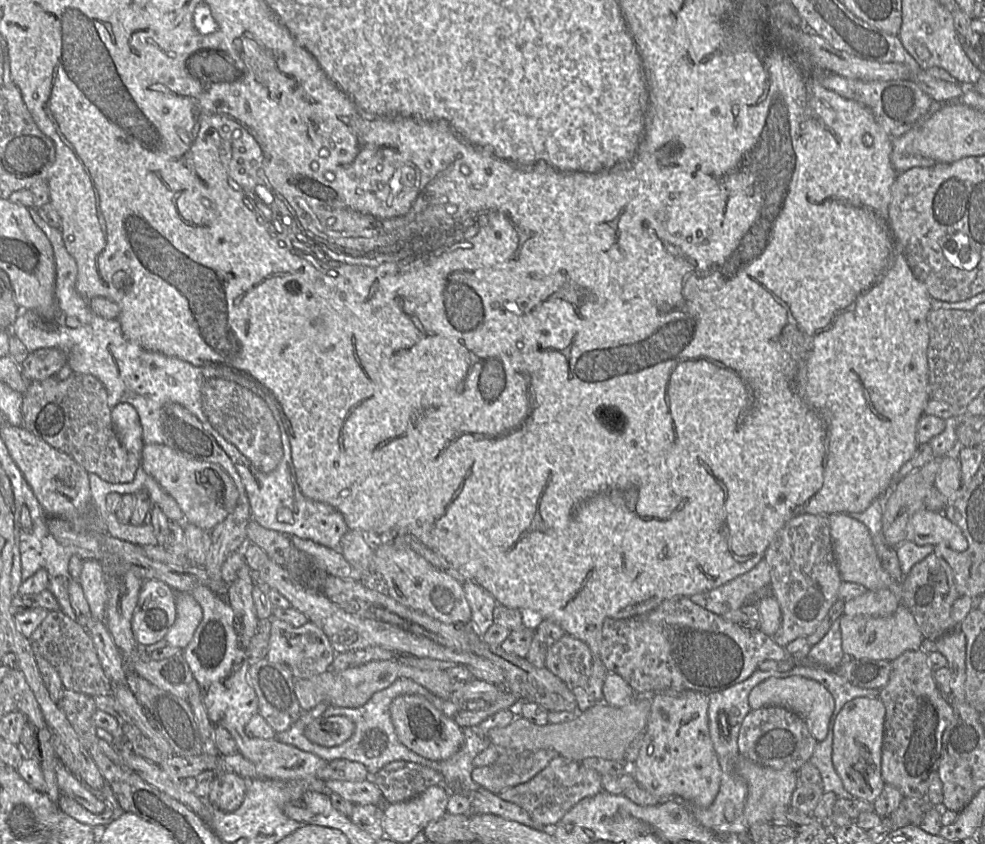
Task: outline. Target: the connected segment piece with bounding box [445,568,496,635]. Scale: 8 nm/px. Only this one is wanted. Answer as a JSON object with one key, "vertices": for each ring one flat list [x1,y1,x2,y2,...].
{"vertices":[[454,568,446,569,449,575,456,578,464,588,465,596,471,611,471,622,479,635,483,635,493,623,493,610,496,605,494,596,474,581,467,581]]}

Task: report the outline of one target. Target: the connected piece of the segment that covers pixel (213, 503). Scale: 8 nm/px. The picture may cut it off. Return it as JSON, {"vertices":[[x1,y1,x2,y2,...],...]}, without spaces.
{"vertices":[[145,444,140,461,145,472,177,502,184,520,203,530,211,532,237,505,237,487,218,464,185,458,166,444]]}

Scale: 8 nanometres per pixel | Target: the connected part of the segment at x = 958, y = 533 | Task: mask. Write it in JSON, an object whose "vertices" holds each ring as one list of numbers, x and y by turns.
{"vertices":[[922,509,908,522,908,538,917,545,946,544,952,550,963,552,968,542,961,529,951,522,944,512]]}

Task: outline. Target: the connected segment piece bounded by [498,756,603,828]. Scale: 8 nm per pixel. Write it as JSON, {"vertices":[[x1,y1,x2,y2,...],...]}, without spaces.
{"vertices":[[556,756,548,765,527,782,500,791,498,796,523,808,542,828,552,828,582,799,602,792,601,775,580,762]]}

